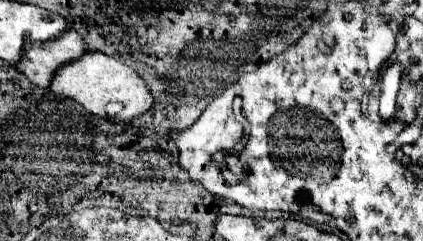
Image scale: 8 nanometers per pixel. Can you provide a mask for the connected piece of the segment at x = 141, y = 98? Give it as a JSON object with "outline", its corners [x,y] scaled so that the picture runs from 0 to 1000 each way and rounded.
{"outline":[[[215,216],[201,241],[187,241],[177,257],[154,266],[139,290],[139,307],[130,307],[130,324],[121,340],[121,373],[130,390],[149,390],[149,398],[173,407],[210,473],[225,473],[225,481],[243,481],[253,423],[281,415],[296,432],[296,456],[286,465],[286,481],[277,481],[277,498],[291,498],[291,506],[310,506],[314,490],[343,473],[366,423],[348,340],[310,274],[286,266],[277,241],[239,224],[239,216]]]}

